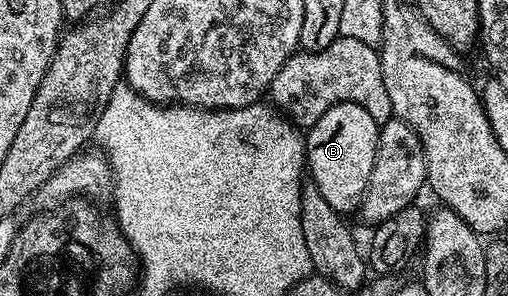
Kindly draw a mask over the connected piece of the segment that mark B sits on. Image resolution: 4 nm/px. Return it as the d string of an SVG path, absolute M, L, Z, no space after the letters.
M354 102L330 106L306 132L306 172L311 183L341 214L355 213L364 200L380 141L378 122Z

